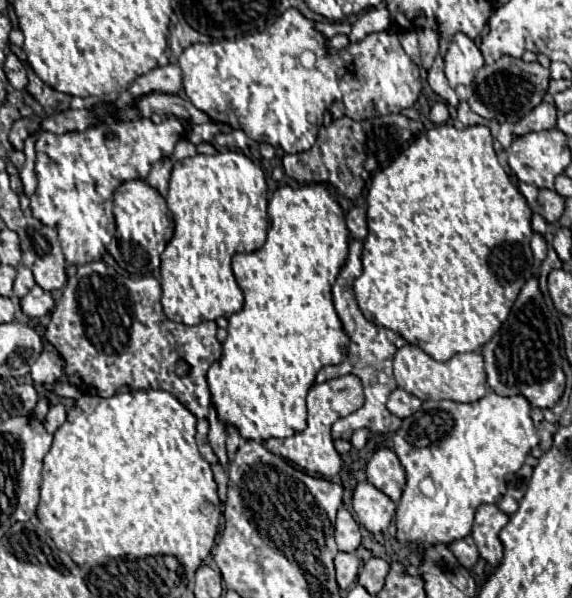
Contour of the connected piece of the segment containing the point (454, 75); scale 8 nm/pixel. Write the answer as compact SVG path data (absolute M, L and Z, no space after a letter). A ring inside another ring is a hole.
M456 34L444 56L444 74L450 86L452 88L456 88L458 84L468 86L482 66L484 58L478 46L466 34Z

